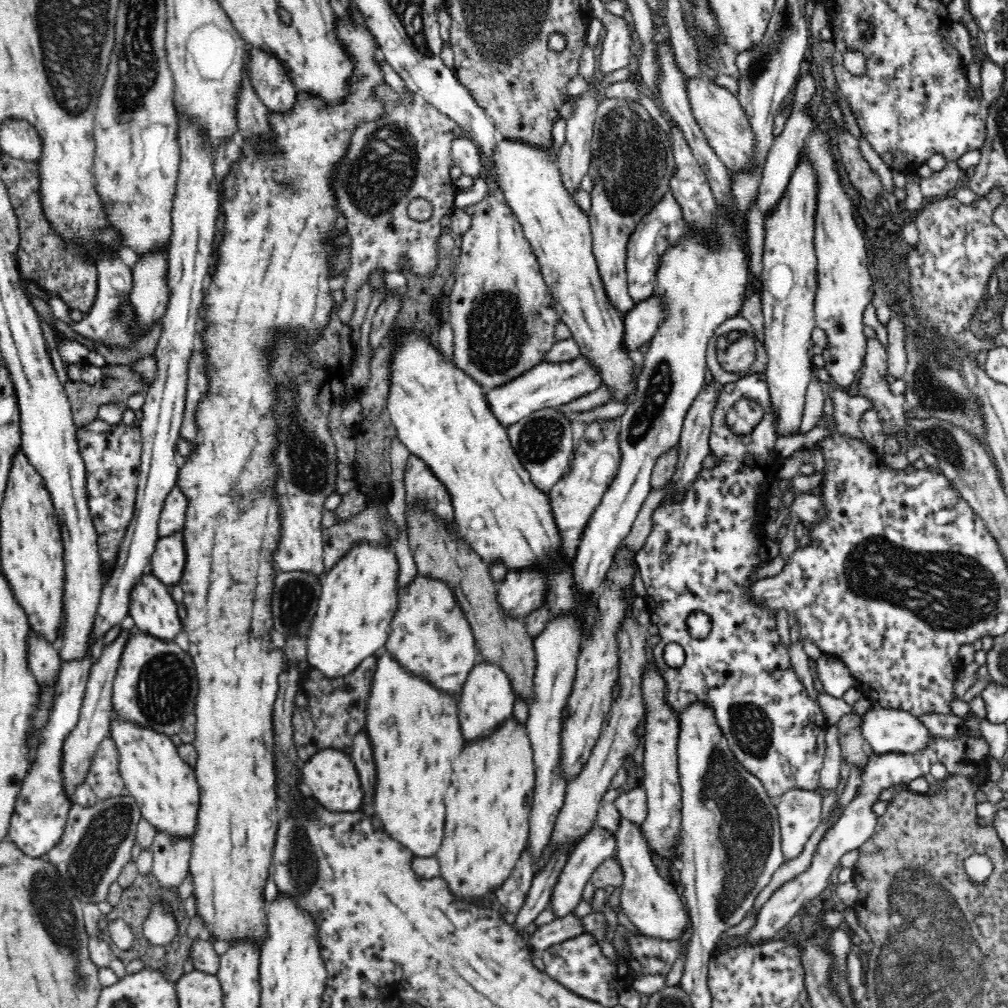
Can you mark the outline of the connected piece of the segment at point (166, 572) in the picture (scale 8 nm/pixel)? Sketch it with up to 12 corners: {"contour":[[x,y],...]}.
{"contour":[[182,532],[158,539],[149,570],[167,587],[182,578]]}

